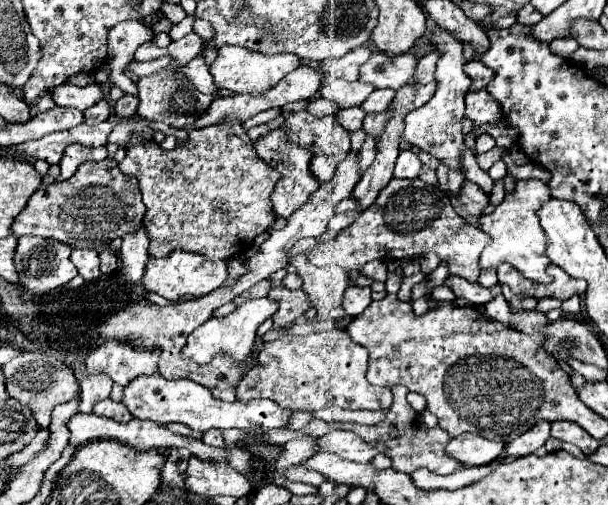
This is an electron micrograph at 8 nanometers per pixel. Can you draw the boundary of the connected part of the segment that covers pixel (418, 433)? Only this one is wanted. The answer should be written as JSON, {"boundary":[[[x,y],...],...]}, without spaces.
{"boundary":[[[393,385],[393,405],[389,407],[389,413],[385,417],[385,421],[377,423],[377,425],[359,425],[359,423],[331,423],[333,429],[343,429],[343,431],[353,431],[357,433],[361,439],[375,443],[375,441],[383,441],[387,445],[387,457],[391,457],[393,461],[393,469],[401,471],[401,473],[413,473],[419,467],[427,467],[429,471],[437,473],[437,475],[449,475],[453,471],[457,471],[461,467],[459,461],[453,461],[453,457],[449,457],[449,453],[445,453],[445,445],[449,443],[449,433],[445,433],[439,427],[427,429],[421,419],[417,417],[417,421],[409,423],[407,427],[401,427],[399,423],[395,423],[395,405],[409,405],[405,395],[409,393],[409,389],[405,389],[405,385]]]}

